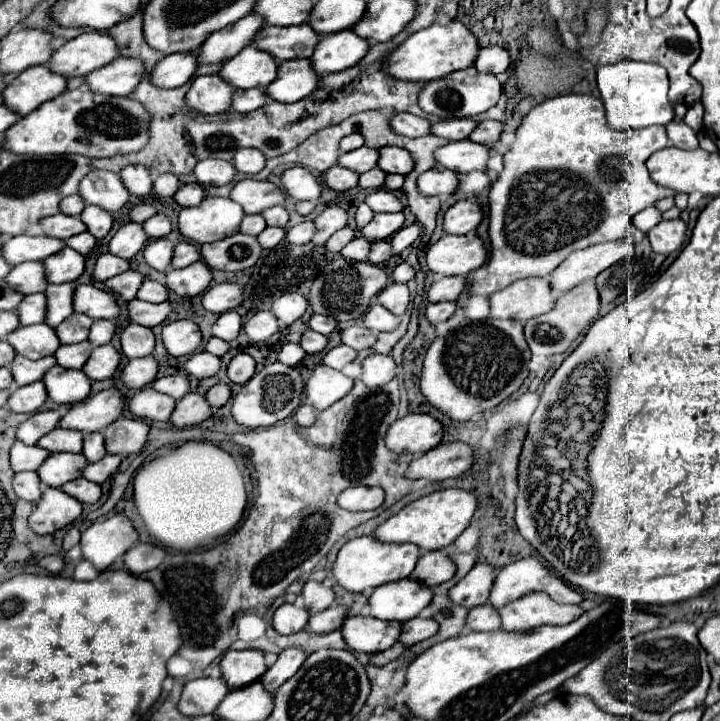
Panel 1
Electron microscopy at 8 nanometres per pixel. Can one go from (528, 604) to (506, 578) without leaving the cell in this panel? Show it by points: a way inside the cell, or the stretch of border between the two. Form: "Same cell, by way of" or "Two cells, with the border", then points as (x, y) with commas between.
Two cells, with the border (498, 611), (515, 599), (521, 598), (524, 594), (529, 594), (533, 591), (545, 592), (558, 604), (579, 605)

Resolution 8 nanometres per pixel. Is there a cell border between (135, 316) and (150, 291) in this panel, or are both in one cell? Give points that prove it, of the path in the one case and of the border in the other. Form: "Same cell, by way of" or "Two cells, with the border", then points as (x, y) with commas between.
Two cells, with the border (136, 299), (156, 304), (168, 301)

